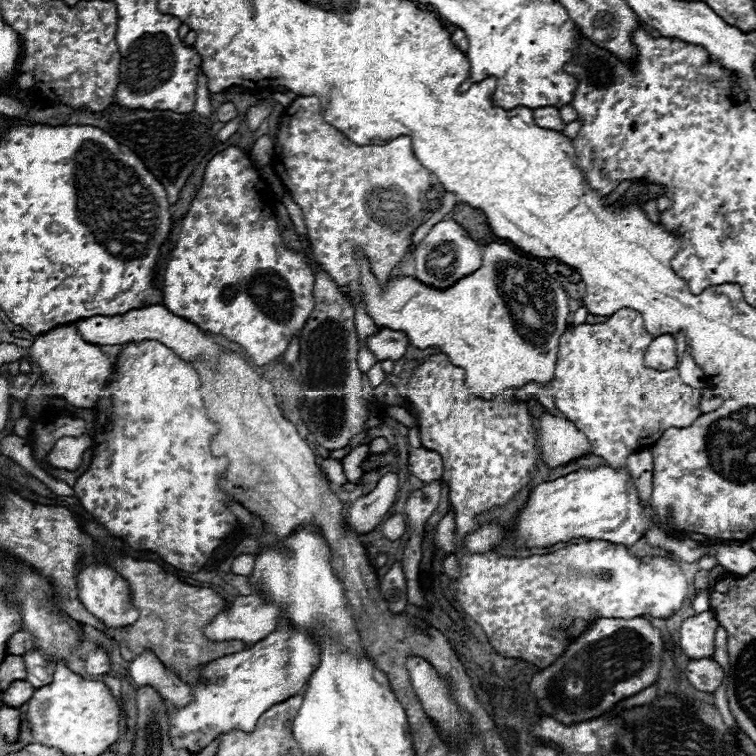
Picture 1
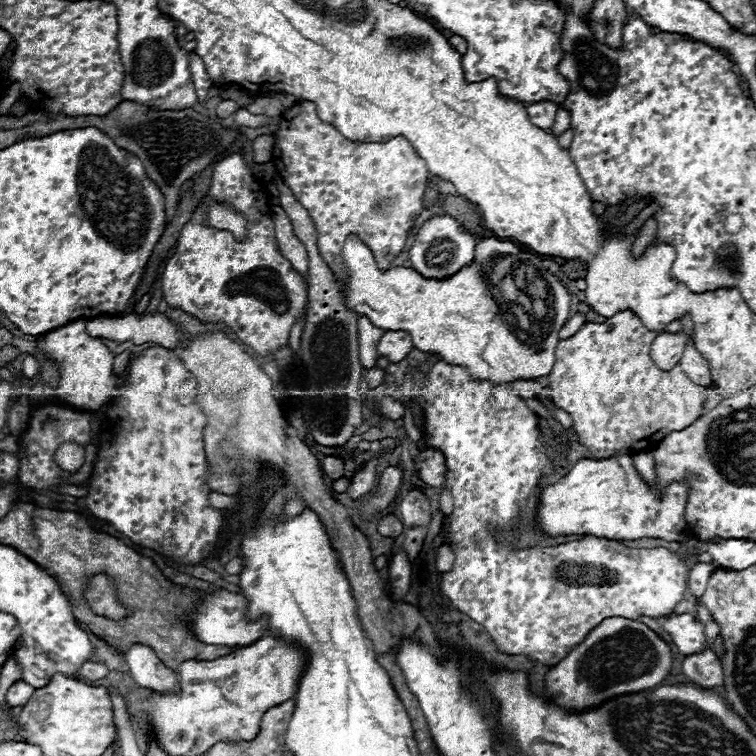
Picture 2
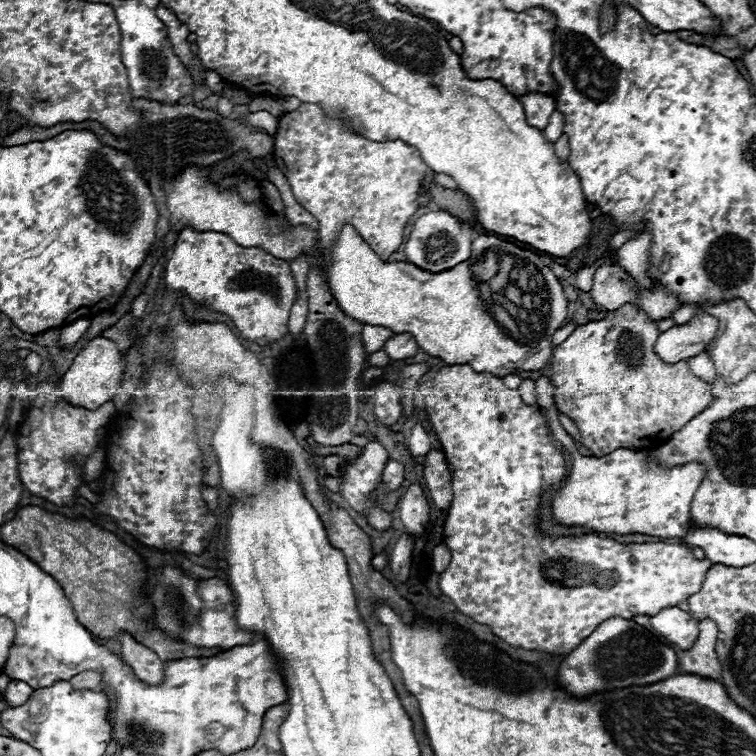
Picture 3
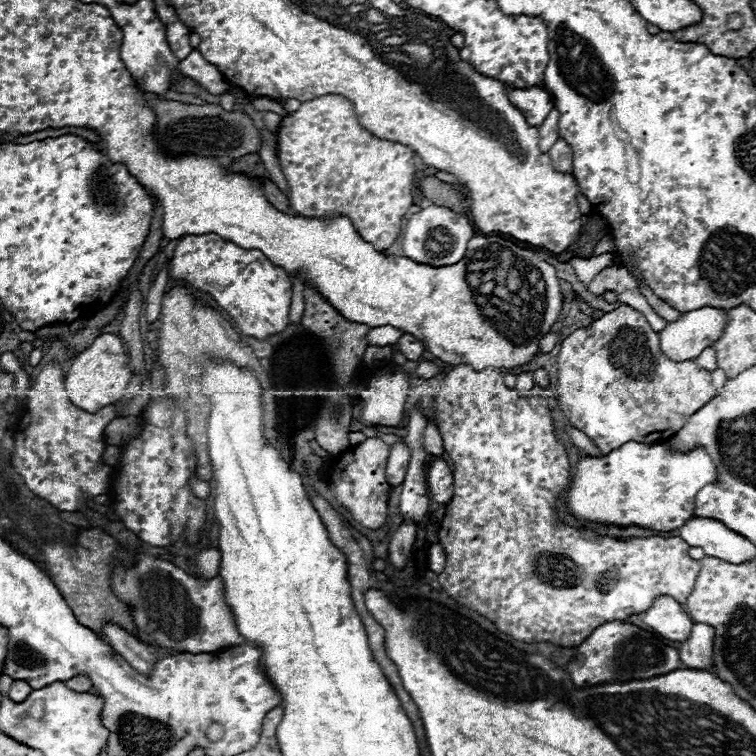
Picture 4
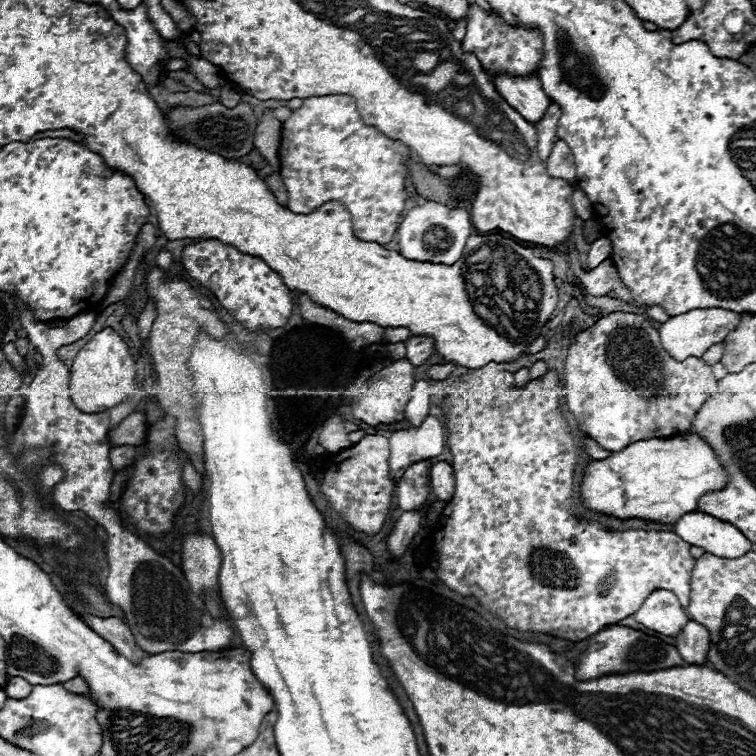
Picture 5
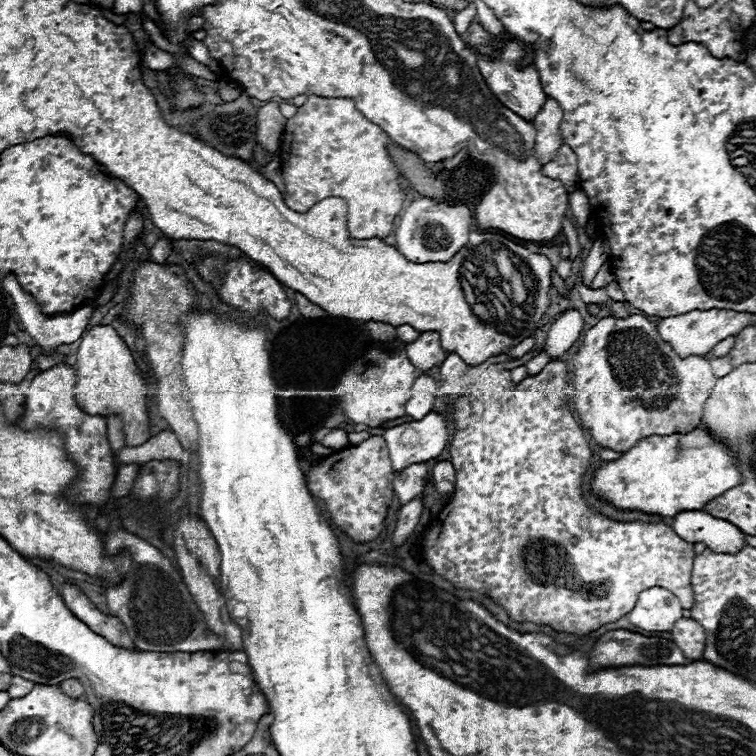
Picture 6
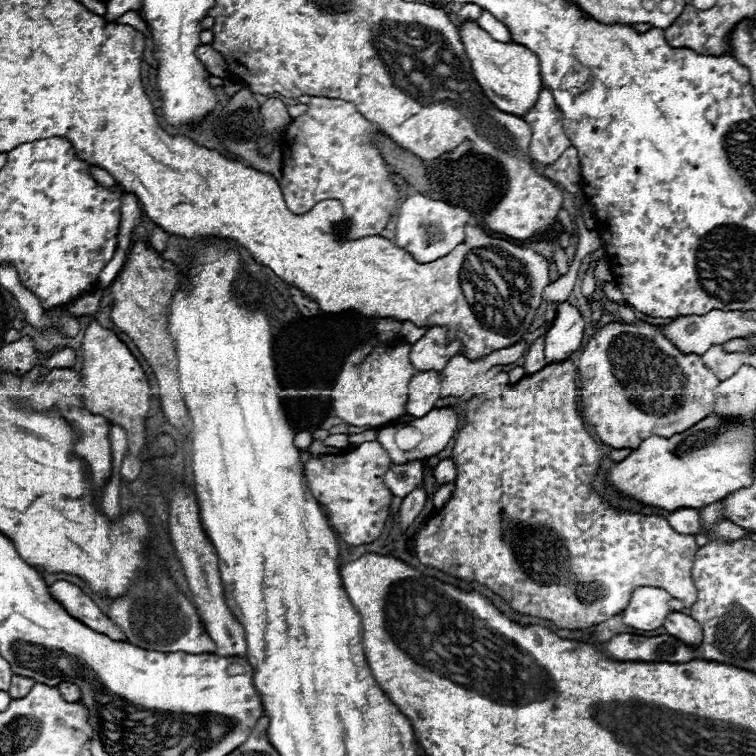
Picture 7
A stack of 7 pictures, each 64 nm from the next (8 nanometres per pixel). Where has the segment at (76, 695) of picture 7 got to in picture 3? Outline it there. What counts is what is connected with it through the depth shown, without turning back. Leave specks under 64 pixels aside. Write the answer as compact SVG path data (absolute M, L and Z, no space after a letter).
M86 670L86 672L80 672L80 674L76 674L74 678L70 678L70 684L72 684L76 690L98 690L100 674Z

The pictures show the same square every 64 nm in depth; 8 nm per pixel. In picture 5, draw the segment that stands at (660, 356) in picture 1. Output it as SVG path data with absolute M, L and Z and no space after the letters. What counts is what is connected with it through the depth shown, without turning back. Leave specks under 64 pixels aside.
M696 308L680 316L672 316L666 322L660 324L658 332L662 338L662 346L676 358L676 360L686 360L690 356L702 356L712 344L722 342L728 332L732 332L740 324L740 314L722 310L722 308Z

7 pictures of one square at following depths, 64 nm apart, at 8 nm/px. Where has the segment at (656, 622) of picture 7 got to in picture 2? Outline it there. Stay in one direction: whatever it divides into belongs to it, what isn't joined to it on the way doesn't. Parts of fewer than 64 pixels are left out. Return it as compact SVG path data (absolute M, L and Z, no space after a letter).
M668 614L658 618L662 630L672 636L680 654L694 654L704 648L704 626L692 614Z

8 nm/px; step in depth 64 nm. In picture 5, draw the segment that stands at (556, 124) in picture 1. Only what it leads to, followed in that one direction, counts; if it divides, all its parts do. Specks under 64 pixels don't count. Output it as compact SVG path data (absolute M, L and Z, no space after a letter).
M490 74L490 78L494 80L498 94L528 122L538 122L544 116L550 98L546 96L546 92L542 92L542 84L536 74L530 76Z

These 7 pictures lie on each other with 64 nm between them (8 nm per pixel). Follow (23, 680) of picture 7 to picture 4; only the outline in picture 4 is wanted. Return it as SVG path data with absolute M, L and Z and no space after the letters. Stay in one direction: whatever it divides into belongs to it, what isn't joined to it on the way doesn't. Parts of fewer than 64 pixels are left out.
M14 680L14 684L10 686L10 692L8 692L8 698L14 702L22 702L28 698L30 692L32 692L30 684L26 684L24 680Z

